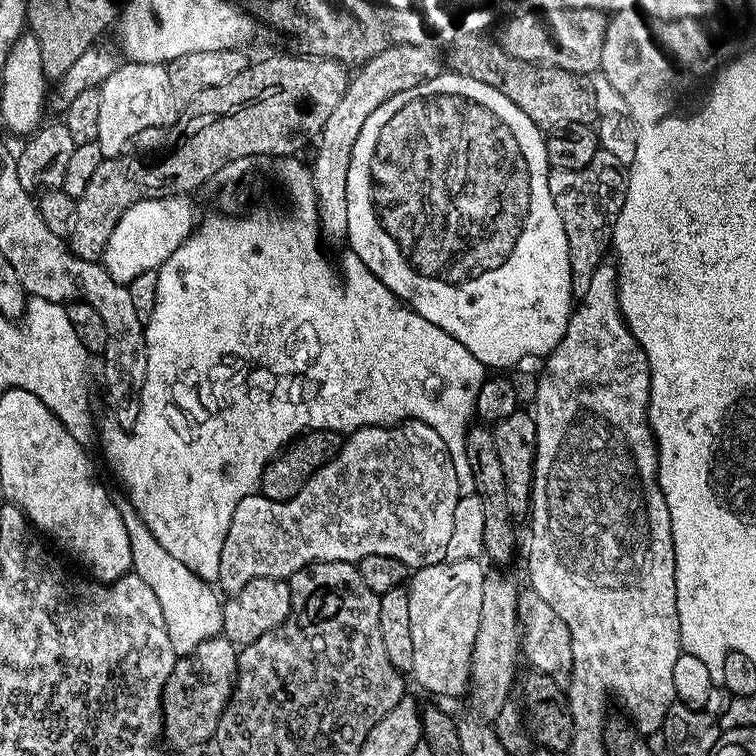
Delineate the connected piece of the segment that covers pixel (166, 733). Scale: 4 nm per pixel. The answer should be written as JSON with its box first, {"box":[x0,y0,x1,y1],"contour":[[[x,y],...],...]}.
{"box":[160,634,237,748],"contour":[[[223,634],[216,635],[208,641],[202,642],[194,651],[181,656],[176,661],[174,670],[170,670],[170,678],[166,678],[166,686],[162,694],[160,710],[162,713],[162,736],[169,740],[176,748],[192,748],[195,744],[204,744],[213,739],[220,715],[232,697],[232,687],[236,684],[237,645],[226,639]]]}

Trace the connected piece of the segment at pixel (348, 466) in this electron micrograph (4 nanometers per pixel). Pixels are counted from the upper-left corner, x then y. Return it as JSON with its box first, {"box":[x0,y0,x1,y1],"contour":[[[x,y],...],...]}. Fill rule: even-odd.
{"box":[215,420,461,594],"contour":[[[409,420],[389,427],[370,426],[368,428],[357,428],[354,432],[347,433],[342,447],[336,451],[334,458],[326,462],[313,476],[294,494],[289,500],[271,500],[262,495],[247,496],[238,502],[238,506],[232,515],[230,530],[226,530],[226,538],[222,542],[222,558],[218,562],[218,578],[215,583],[219,591],[224,594],[231,594],[242,590],[246,582],[254,582],[254,578],[278,578],[279,580],[292,576],[298,570],[302,570],[307,564],[314,564],[317,560],[347,560],[359,562],[370,554],[386,554],[386,558],[398,558],[409,568],[415,570],[442,564],[445,561],[446,546],[449,545],[450,534],[453,533],[454,508],[461,498],[460,483],[458,474],[454,470],[454,462],[450,458],[450,450],[446,450],[446,442],[428,424],[420,420]]]}

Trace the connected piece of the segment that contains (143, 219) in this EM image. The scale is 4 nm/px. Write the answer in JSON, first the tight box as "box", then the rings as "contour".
{"box":[102,195,198,285],"contour":[[[187,195],[163,196],[153,200],[143,200],[130,206],[130,210],[126,210],[122,218],[118,218],[118,226],[114,226],[114,234],[110,234],[110,242],[106,242],[102,263],[110,278],[114,278],[119,284],[128,285],[131,280],[138,278],[138,274],[160,269],[166,262],[166,258],[170,258],[170,254],[174,254],[174,250],[178,250],[178,246],[182,246],[182,242],[186,242],[186,238],[192,235],[198,223],[198,215],[196,216],[188,200],[191,199]]]}

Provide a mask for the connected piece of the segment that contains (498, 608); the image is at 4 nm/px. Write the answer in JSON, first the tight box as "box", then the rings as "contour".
{"box":[470,570,522,718],"contour":[[[492,570],[484,577],[482,590],[482,622],[478,622],[478,638],[475,639],[474,654],[472,655],[472,679],[470,681],[470,697],[475,711],[484,718],[495,718],[500,715],[502,706],[513,695],[512,682],[516,678],[516,663],[521,663],[522,649],[520,647],[520,618],[518,602],[521,589],[508,576],[503,576],[503,571]]]}

